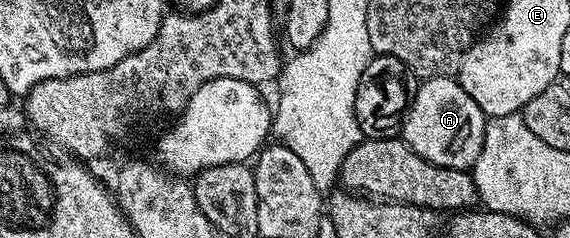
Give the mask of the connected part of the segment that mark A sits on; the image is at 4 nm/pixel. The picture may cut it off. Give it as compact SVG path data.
M443 77L425 78L418 83L419 91L416 94L414 91L407 107L407 113L401 123L401 137L410 150L417 152L417 156L421 156L426 162L432 162L434 166L470 171L483 147L483 133L488 119L481 112L481 108L477 108L477 104L473 104L469 94L459 86L454 77Z

